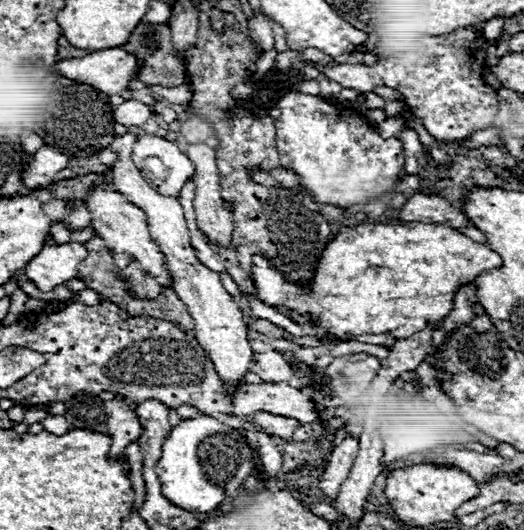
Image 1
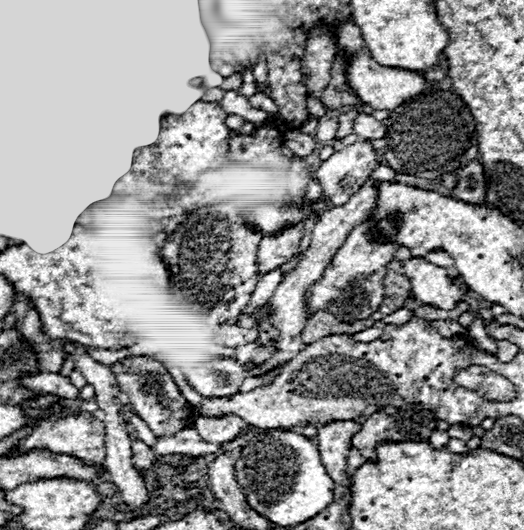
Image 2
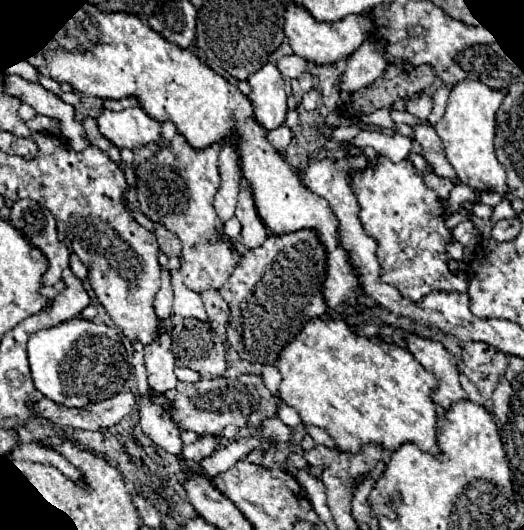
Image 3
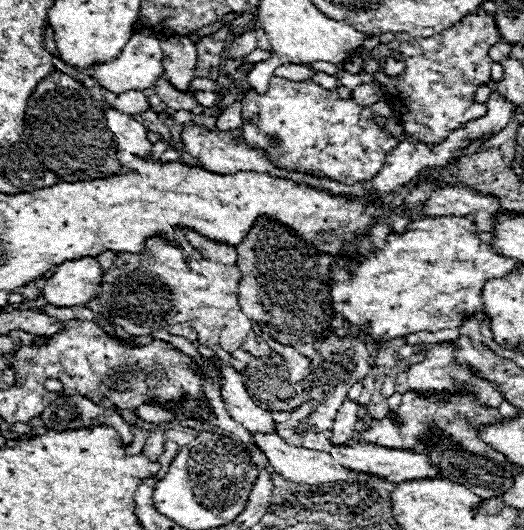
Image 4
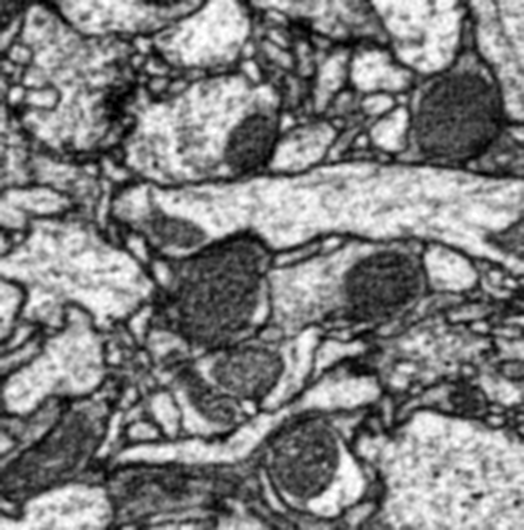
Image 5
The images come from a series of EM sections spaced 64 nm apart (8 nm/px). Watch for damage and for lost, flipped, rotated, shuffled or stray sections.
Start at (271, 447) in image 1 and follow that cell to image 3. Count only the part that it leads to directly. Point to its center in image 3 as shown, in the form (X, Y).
(107, 414)

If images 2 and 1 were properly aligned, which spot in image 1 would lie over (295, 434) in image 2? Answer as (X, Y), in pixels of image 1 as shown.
(196, 421)

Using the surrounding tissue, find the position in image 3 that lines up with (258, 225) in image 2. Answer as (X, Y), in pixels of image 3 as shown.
(285, 213)

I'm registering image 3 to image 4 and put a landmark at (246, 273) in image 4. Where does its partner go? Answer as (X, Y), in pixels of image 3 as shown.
(252, 268)

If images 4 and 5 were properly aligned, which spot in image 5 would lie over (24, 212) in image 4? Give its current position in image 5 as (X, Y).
(500, 199)

